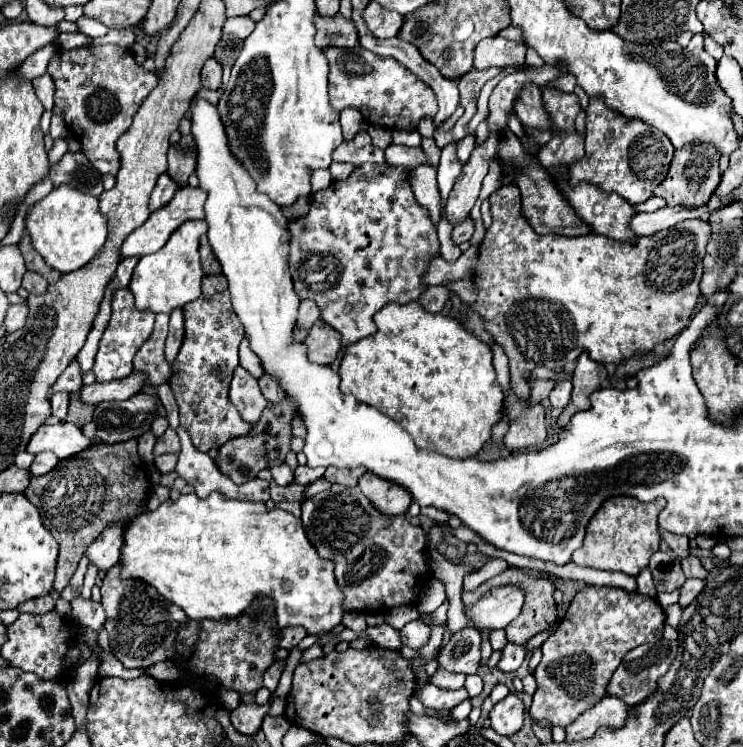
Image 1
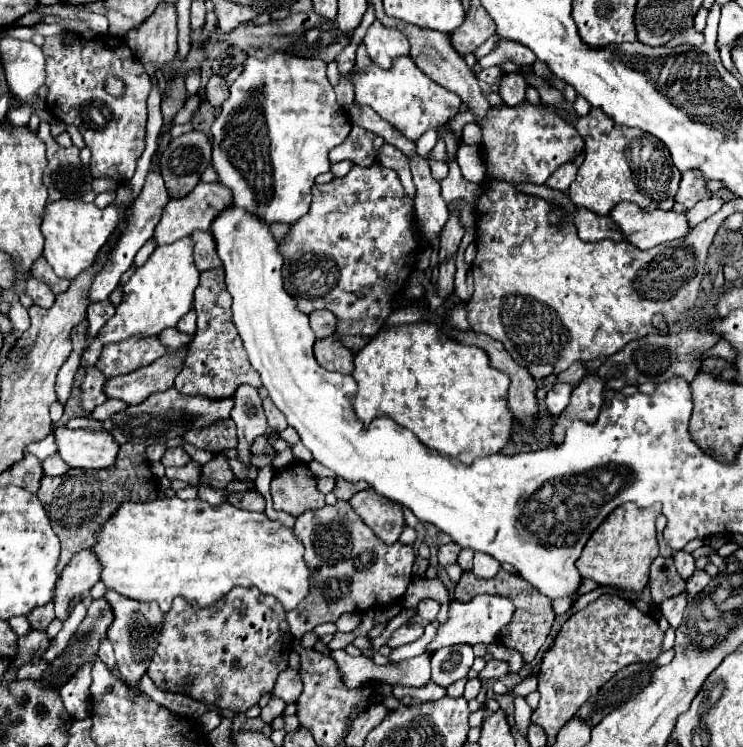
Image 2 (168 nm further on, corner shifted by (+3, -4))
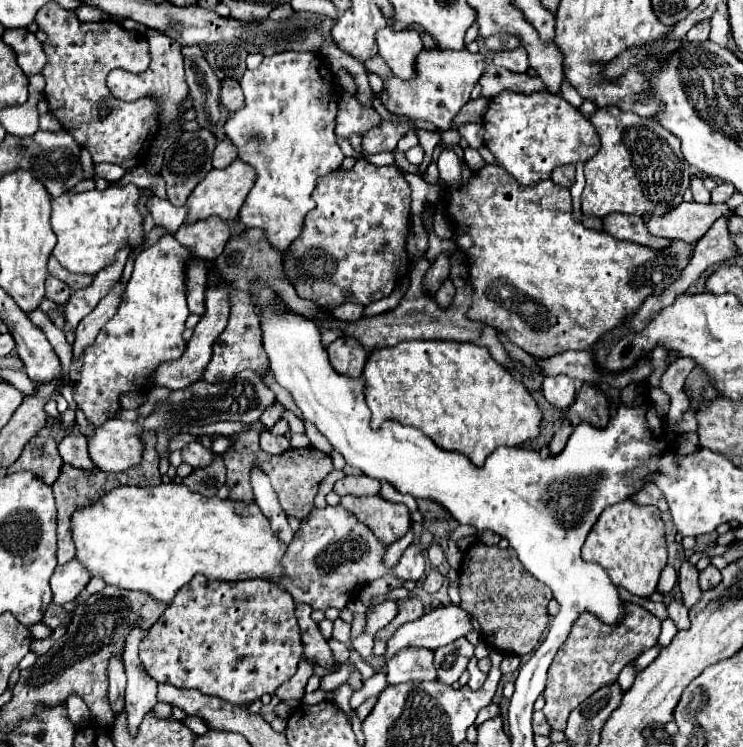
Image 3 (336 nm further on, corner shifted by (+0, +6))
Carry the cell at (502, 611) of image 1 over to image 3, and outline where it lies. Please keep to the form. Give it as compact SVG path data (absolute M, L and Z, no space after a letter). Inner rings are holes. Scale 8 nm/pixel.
M458 605L436 607L424 613L418 621L402 625L402 629L398 629L394 637L388 639L384 663L398 651L408 647L424 647L434 651L456 641L458 637L464 637L470 629L472 629L470 615L462 607Z

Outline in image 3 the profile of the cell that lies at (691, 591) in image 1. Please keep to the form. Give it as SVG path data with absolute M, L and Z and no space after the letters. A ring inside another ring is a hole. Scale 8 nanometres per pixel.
M672 601L672 603L668 605L668 617L674 621L674 625L676 625L676 629L678 629L678 631L680 631L680 629L688 629L688 627L690 627L688 609L686 609L682 603L678 603L678 601Z

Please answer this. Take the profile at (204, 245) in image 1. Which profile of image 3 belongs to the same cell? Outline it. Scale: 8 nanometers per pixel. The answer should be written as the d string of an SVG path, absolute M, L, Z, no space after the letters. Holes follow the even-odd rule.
M212 217L194 221L190 225L182 225L182 229L178 229L174 237L180 245L188 247L196 257L204 261L214 261L222 253L232 233L226 221Z

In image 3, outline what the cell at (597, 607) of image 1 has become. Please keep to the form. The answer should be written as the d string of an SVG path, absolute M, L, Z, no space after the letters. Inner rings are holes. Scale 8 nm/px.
M634 603L626 605L626 617L616 627L600 623L596 617L590 617L590 613L580 615L548 669L548 681L544 689L546 705L542 709L548 725L556 731L564 731L568 715L602 685L612 685L628 663L632 663L642 651L656 645L658 635L660 619Z

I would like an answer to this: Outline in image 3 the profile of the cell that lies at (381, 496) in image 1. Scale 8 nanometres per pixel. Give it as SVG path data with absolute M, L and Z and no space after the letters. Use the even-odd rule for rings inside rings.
M380 495L372 497L340 497L340 505L362 521L372 533L390 545L402 539L410 529L410 511L402 503L384 501Z

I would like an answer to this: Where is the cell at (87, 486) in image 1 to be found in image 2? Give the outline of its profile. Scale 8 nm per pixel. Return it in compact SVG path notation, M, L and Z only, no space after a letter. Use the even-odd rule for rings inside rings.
M121 445L115 467L105 467L99 471L81 471L69 469L67 475L59 477L43 477L41 487L37 491L39 501L43 503L47 517L55 535L61 541L61 557L57 563L57 571L61 575L63 567L83 549L89 549L91 543L99 537L103 523L113 515L121 503L135 501L147 503L157 497L157 479L153 477L143 445Z

